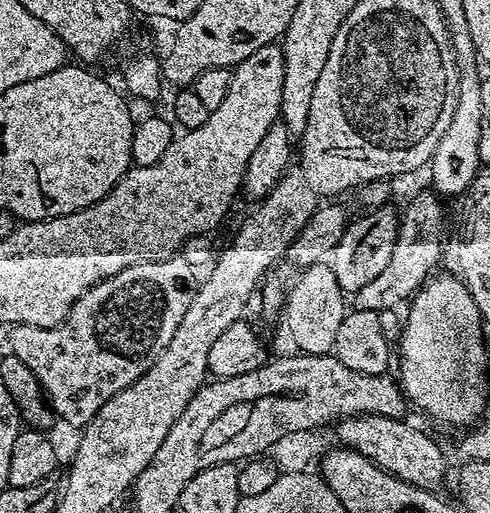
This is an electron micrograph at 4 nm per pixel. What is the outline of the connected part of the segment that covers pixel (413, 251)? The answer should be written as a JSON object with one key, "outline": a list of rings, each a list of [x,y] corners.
{"outline":[[[427,190],[421,191],[404,210],[401,210],[399,239],[397,244],[393,244],[393,256],[389,256],[385,272],[369,280],[365,288],[354,291],[354,309],[368,310],[374,314],[384,312],[383,310],[395,310],[402,302],[410,303],[424,282],[440,269],[443,241],[447,238],[447,210],[442,206],[444,203],[440,195]]]}

